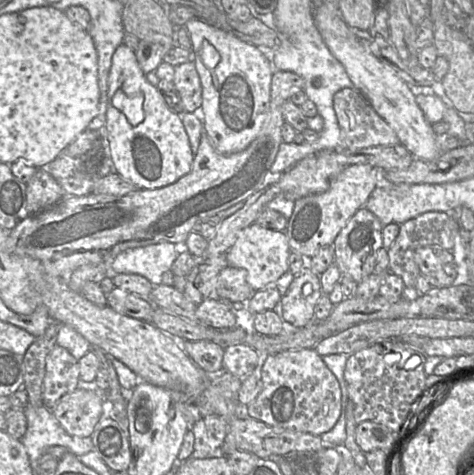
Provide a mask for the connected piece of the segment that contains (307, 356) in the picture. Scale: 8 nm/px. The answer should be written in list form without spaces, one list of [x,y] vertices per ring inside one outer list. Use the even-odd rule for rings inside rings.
[[[300,349],[300,350],[289,350],[284,351],[278,354],[271,355],[263,355],[261,360],[261,381],[262,381],[262,389],[256,396],[256,398],[247,404],[246,406],[246,416],[250,418],[254,418],[258,421],[264,422],[270,426],[280,427],[287,430],[299,431],[299,432],[307,432],[314,435],[322,435],[323,433],[329,431],[333,428],[333,426],[337,423],[341,412],[342,412],[342,392],[337,378],[330,371],[327,365],[322,360],[322,357],[314,350],[314,349]]]

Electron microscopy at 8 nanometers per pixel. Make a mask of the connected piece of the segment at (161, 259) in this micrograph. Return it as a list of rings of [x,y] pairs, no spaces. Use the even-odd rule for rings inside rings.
[[[170,242],[127,249],[114,258],[111,273],[139,274],[157,286],[164,283],[164,276],[178,254],[175,245]]]

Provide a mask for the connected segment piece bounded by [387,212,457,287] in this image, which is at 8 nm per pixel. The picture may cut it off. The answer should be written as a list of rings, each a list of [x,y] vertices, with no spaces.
[[[426,212],[412,218],[400,225],[399,234],[387,249],[389,257],[389,271],[399,276],[406,287],[415,287],[416,280],[420,275],[417,263],[415,262],[416,250],[424,246],[439,246],[451,251],[455,243],[457,223],[447,212]]]

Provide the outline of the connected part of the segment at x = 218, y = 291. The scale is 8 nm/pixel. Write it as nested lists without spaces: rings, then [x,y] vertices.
[[[225,267],[216,277],[215,295],[233,302],[249,301],[255,290],[249,285],[243,270]]]

